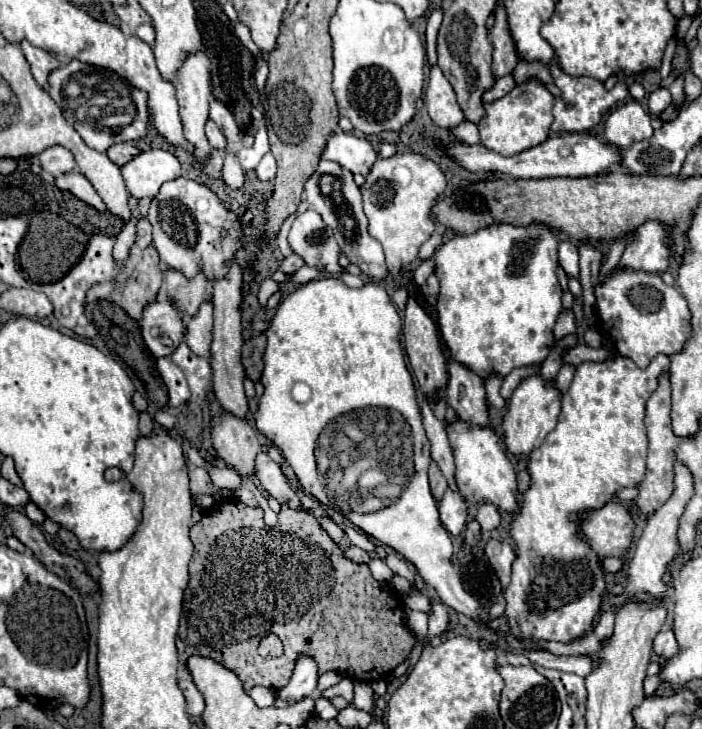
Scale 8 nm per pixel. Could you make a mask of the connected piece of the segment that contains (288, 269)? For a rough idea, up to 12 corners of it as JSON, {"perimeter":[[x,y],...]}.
{"perimeter":[[296,253],[282,261],[280,269],[286,275],[304,267],[304,259]]}

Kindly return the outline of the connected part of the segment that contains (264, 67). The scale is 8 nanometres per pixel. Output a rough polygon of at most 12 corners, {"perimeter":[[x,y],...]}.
{"perimeter":[[264,60],[255,66],[254,80],[260,93],[269,75],[269,67]]}

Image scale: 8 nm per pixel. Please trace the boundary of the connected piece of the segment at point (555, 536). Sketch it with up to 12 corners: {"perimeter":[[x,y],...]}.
{"perimeter":[[670,359],[582,363],[530,487],[504,615],[572,643],[606,593],[586,511],[644,479]]}

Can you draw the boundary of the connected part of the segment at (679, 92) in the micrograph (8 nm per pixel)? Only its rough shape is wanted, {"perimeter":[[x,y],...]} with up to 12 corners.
{"perimeter":[[680,75],[669,87],[672,100],[682,105],[684,75]]}

